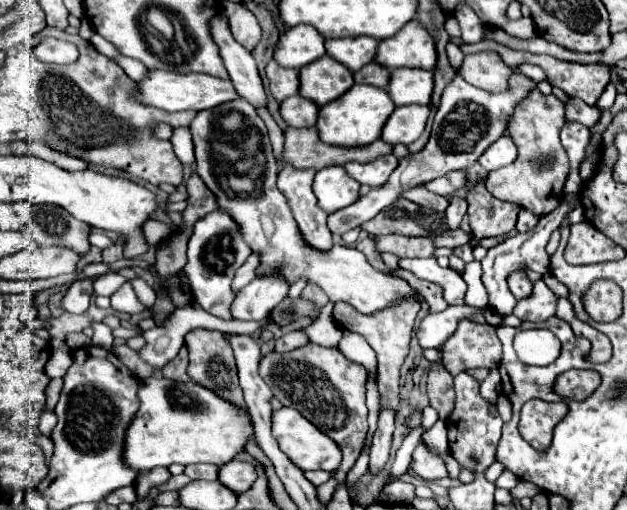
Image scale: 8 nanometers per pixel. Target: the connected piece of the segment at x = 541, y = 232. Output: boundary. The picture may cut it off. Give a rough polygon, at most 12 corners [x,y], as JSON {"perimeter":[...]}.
{"perimeter":[[568,203],[538,219],[536,229],[506,237],[482,259],[490,307],[516,307],[506,277],[514,269],[544,275],[546,245]]}

